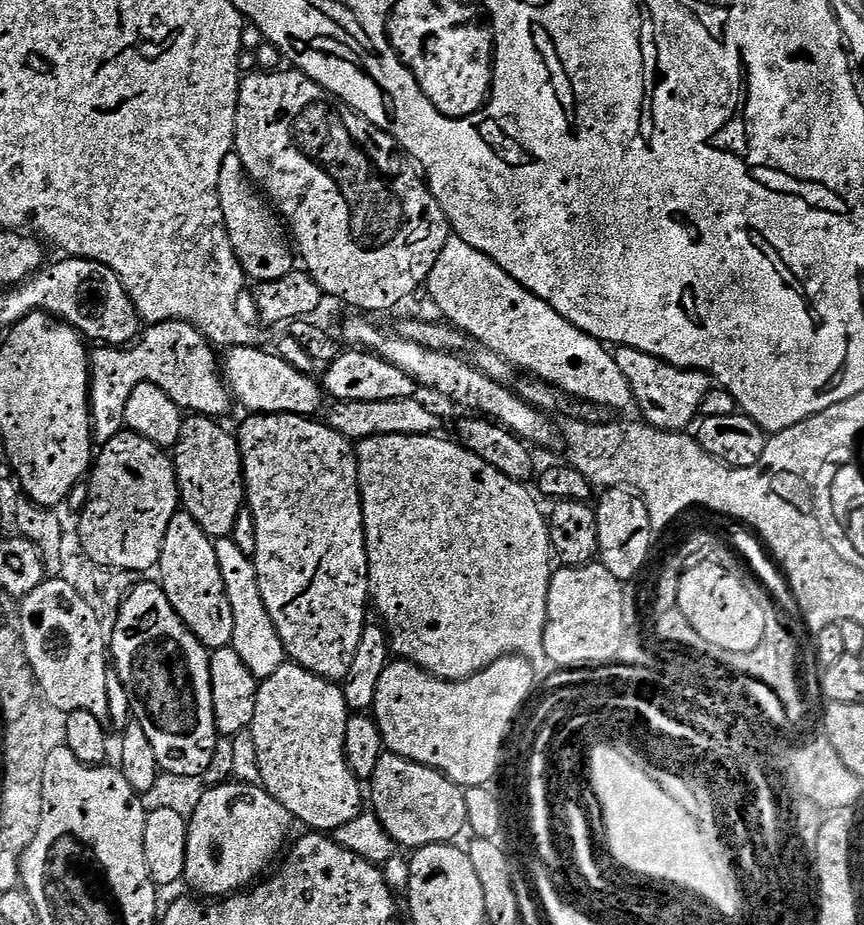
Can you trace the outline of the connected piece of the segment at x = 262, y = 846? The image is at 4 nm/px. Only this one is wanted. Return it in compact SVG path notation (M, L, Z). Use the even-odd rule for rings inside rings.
M252 784L252 806L248 806L248 802L241 800L228 803L224 799L219 799L216 805L222 810L226 809L225 818L220 818L216 822L219 832L216 856L219 862L188 860L183 875L187 883L197 891L199 889L206 893L202 894L210 898L226 897L249 887L277 854L290 826L294 824L294 819L286 810L286 806L282 806L262 786L254 784ZM250 808L252 808L252 814L248 812Z

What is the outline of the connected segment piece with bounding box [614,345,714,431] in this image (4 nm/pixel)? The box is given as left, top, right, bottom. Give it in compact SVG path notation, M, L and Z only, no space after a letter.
M617 345L614 352L620 357L619 370L630 384L633 403L640 408L645 423L660 431L685 431L686 426L693 425L704 398L714 386L709 373L679 368L634 347Z

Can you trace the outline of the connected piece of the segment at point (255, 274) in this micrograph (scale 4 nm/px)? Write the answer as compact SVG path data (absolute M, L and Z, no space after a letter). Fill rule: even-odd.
M226 162L220 167L216 191L218 193L218 215L222 221L223 230L228 236L228 244L233 254L236 255L236 261L240 263L240 269L244 271L245 277L249 281L269 282L278 280L293 271L293 253L286 239L285 225L242 171L239 163Z

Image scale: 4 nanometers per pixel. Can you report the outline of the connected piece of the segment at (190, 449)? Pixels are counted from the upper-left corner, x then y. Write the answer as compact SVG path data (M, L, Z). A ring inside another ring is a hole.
M199 414L185 419L180 425L180 435L174 445L174 467L176 469L176 486L180 490L180 504L183 511L196 517L198 526L210 538L228 538L233 535L232 527L240 516L240 507L246 504L244 490L244 473L240 446L235 435L224 428L219 428L215 419Z

